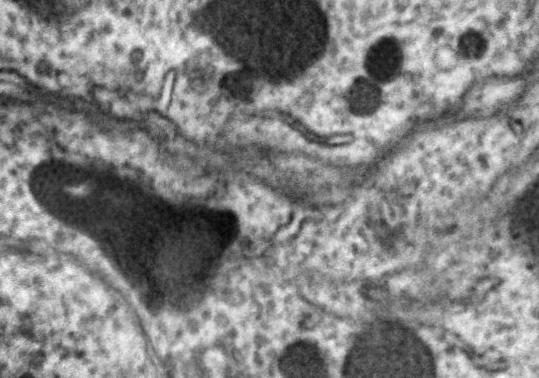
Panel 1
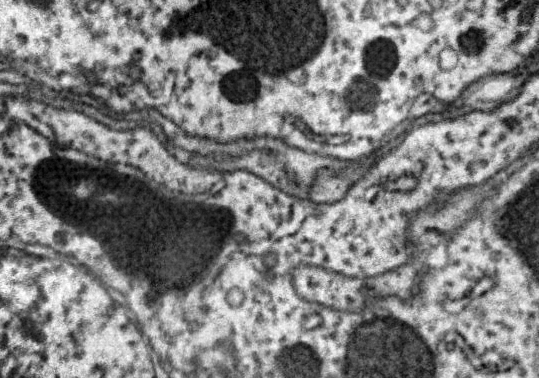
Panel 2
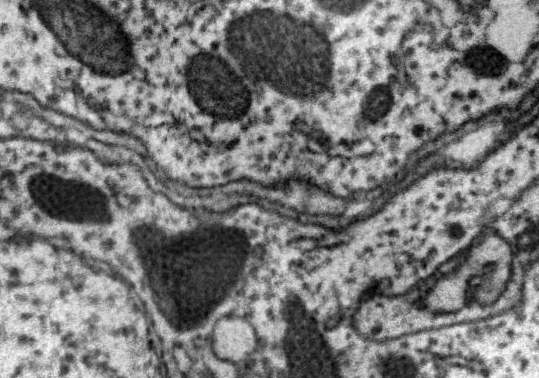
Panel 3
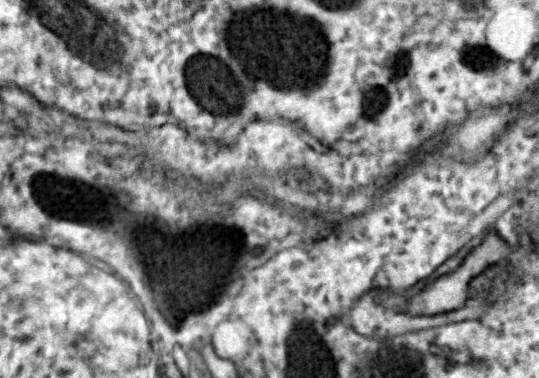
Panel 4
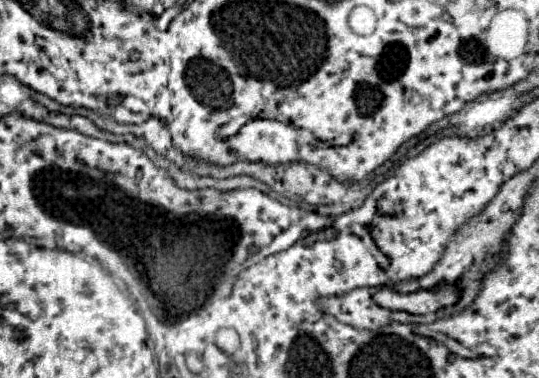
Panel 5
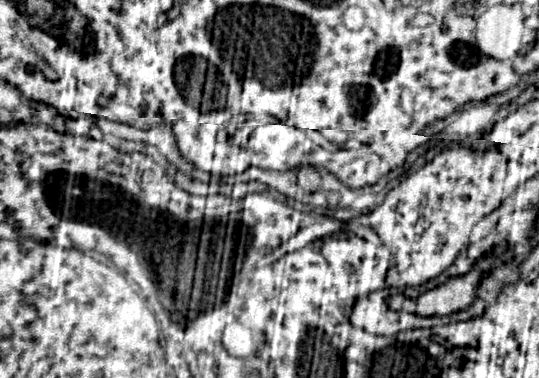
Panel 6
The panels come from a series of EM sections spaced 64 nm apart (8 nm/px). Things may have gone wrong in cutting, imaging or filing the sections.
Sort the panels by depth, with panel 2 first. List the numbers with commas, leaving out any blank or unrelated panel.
2, 1, 5, 6, 4, 3

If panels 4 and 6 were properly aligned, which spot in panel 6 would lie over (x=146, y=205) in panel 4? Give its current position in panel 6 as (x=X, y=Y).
(x=156, y=205)

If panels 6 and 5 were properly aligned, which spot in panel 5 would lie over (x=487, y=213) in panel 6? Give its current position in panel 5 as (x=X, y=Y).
(x=477, y=213)

